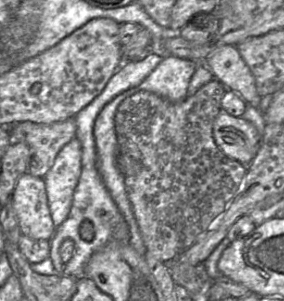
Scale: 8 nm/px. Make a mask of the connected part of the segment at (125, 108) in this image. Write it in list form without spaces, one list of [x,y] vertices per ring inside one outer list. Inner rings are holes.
[[[213,78],[202,86],[194,95],[187,96],[182,102],[173,103],[159,95],[148,91],[139,91],[121,102],[115,114],[115,131],[120,151],[120,163],[124,168],[125,162],[132,159],[140,164],[140,171],[135,175],[124,172],[125,187],[131,207],[139,227],[142,239],[147,248],[147,252],[156,260],[161,262],[171,262],[182,251],[190,247],[208,229],[210,224],[226,209],[236,193],[239,191],[244,176],[247,173],[247,165],[226,156],[216,145],[213,137],[213,125],[215,118],[222,109],[221,100],[226,92],[226,86],[217,78]]]

